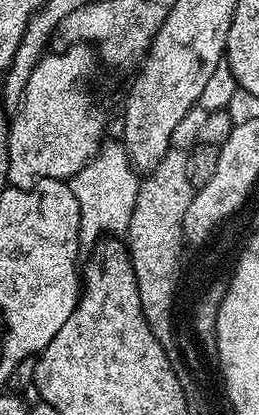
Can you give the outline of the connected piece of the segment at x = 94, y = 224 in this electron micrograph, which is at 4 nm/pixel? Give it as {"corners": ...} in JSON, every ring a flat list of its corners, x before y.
{"corners":[[104,141,100,151,89,160,87,166,77,171,67,183,79,203,82,245,91,246,104,236,117,236,126,231,135,208,141,180,120,141]]}

